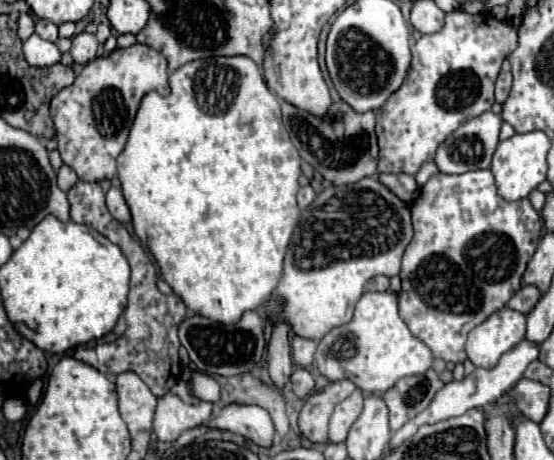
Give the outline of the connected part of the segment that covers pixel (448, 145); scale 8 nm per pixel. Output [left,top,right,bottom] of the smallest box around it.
[436,112,502,174]

